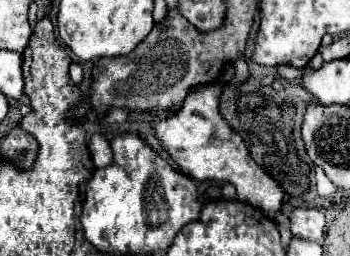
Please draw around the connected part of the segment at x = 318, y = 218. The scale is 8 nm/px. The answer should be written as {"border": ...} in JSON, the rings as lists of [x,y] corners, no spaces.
{"border":[[[294,208],[290,214],[290,230],[294,238],[322,240],[324,224],[324,214],[314,208]]]}

